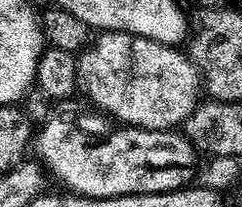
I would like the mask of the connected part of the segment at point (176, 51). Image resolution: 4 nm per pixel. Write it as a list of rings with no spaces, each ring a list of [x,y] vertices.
[[[99,32],[93,38],[92,44],[83,49],[77,58],[81,92],[86,92],[92,104],[99,105],[106,113],[111,113],[123,126],[135,129],[177,130],[190,118],[204,93],[201,73],[189,56],[180,50],[181,48],[147,37],[136,37],[132,33]]]

